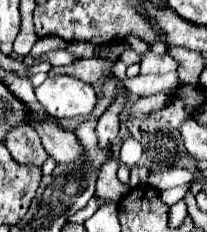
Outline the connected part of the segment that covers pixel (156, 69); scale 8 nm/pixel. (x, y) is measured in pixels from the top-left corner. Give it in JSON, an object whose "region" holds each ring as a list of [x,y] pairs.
{"region":[[[148,51],[146,55],[142,55],[140,59],[140,73],[170,73],[170,71],[178,71],[178,61],[170,57],[170,53],[164,55],[156,55],[152,51]]]}

